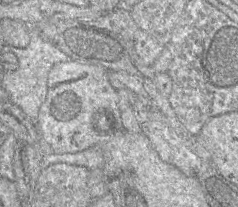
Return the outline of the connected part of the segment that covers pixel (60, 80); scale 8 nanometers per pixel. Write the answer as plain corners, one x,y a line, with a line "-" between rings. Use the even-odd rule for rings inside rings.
76,60
59,62
52,67
48,74
48,93
38,113
38,131
53,153
75,153
101,146
109,140
109,134
99,132
103,131
103,125
108,131
122,129
119,96
108,75
109,71
100,65

